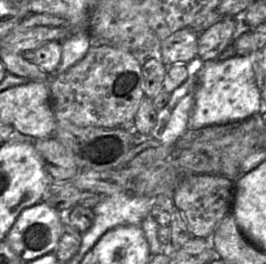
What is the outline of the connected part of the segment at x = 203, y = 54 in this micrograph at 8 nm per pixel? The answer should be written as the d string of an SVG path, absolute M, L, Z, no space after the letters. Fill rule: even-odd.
M223 17L198 36L198 56L204 61L217 59L234 40L237 21L233 17Z

